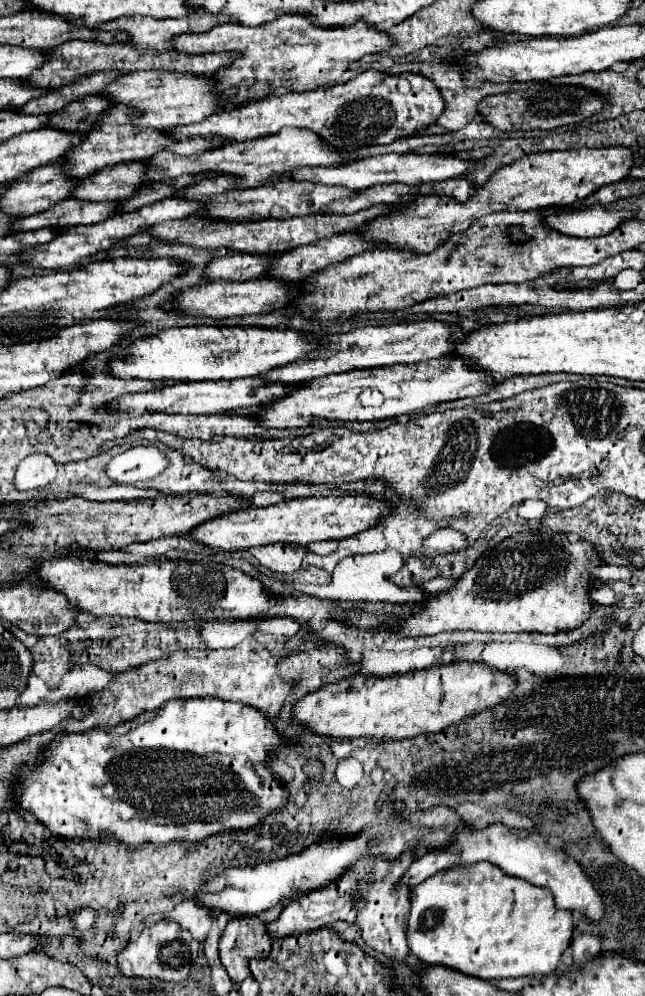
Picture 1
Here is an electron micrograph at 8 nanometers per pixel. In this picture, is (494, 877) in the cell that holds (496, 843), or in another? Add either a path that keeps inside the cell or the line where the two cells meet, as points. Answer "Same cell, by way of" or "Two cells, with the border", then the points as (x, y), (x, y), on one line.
Two cells, with the border (456, 867), (485, 861), (495, 864), (496, 867), (501, 868), (509, 876), (527, 880), (528, 883), (533, 884)

